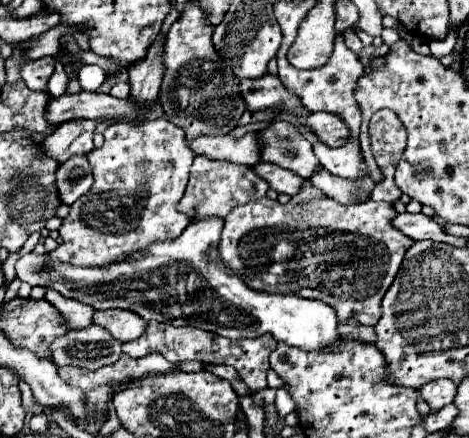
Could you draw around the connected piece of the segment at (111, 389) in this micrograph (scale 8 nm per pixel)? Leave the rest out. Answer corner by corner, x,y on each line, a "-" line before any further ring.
150,353
146,357
140,357
140,359
132,359
128,355
122,355
120,361
116,361
114,365
108,365
108,367
100,367
96,371
86,371
86,369
80,369
80,367
72,367
72,365
66,365
66,367
58,367
58,373
60,377
68,383
68,385
76,385
80,389
84,389
84,395
88,397
88,405
92,405
92,409
108,409
110,407
110,401
114,399
114,395
130,381
140,381
148,375
164,375
164,373
174,373
178,371
176,365
172,365
170,361
166,361
160,353

